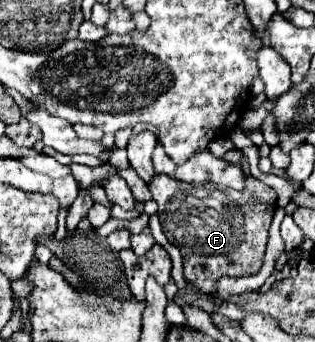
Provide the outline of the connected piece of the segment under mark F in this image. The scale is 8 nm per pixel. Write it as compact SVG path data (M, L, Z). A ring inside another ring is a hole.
M155 175L149 181L153 199L159 205L159 221L169 243L183 255L183 277L203 293L215 293L215 283L223 275L243 277L261 269L269 227L275 215L275 191L255 177L247 177L243 191L199 189L199 185Z

